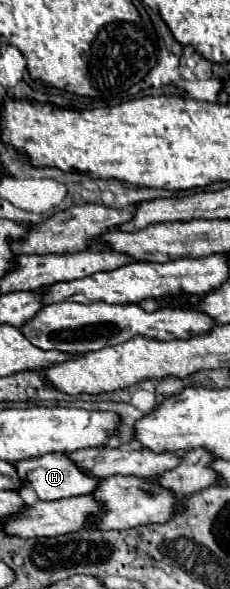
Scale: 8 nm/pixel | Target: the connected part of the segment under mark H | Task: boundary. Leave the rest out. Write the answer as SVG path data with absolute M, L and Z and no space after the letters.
M63 453L37 457L37 461L19 461L17 465L21 465L21 473L29 473L29 477L33 477L33 485L29 485L29 489L35 489L43 501L89 495L103 481L101 477L81 471L75 461Z

